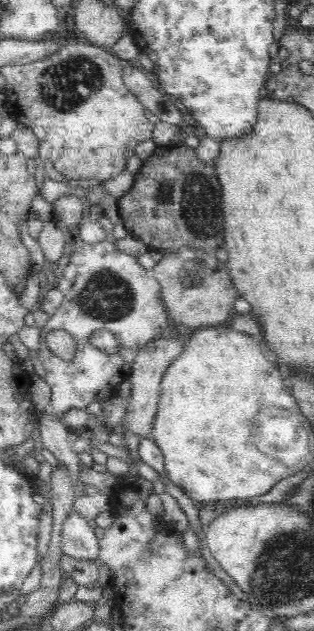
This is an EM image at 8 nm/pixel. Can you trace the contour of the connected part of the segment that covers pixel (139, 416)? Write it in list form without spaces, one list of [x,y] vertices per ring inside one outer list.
[[[169,337],[156,338],[142,346],[139,354],[135,357],[129,379],[131,382],[131,397],[127,411],[123,416],[123,422],[127,432],[140,437],[149,437],[152,432],[152,424],[158,410],[161,395],[161,380],[166,368],[174,362],[176,356],[184,352],[184,342]]]

